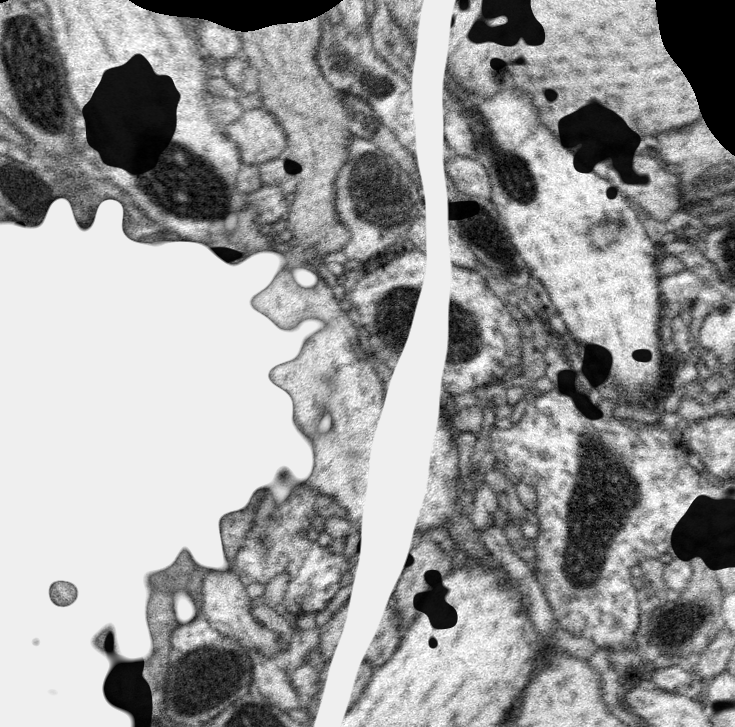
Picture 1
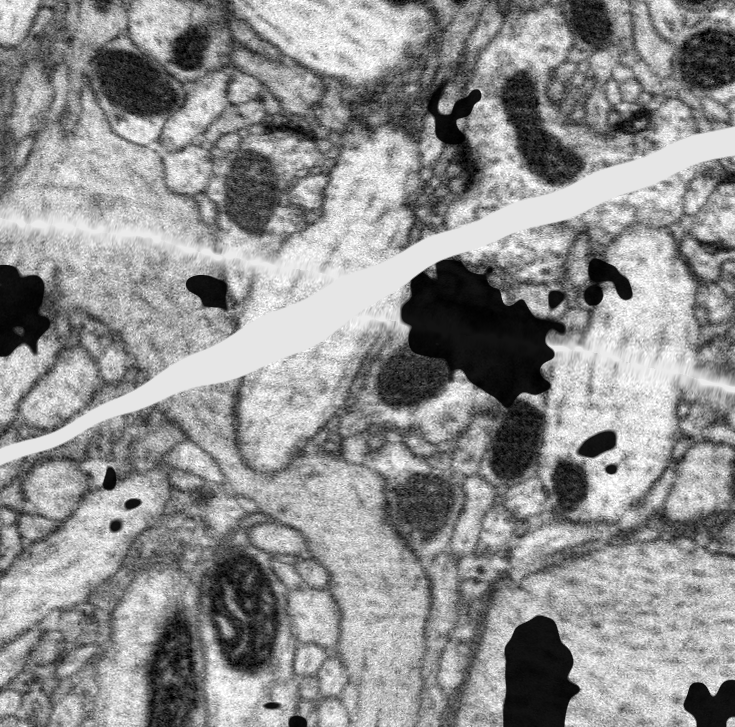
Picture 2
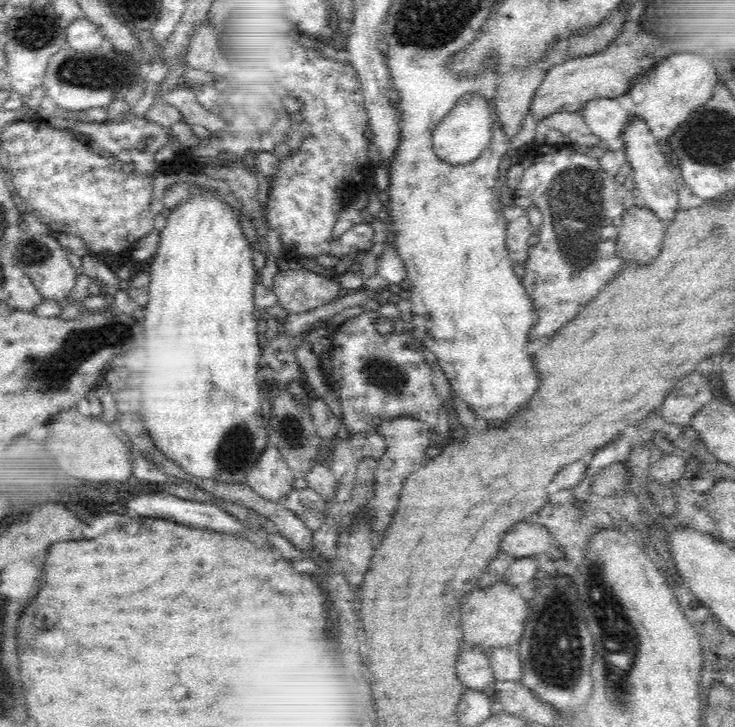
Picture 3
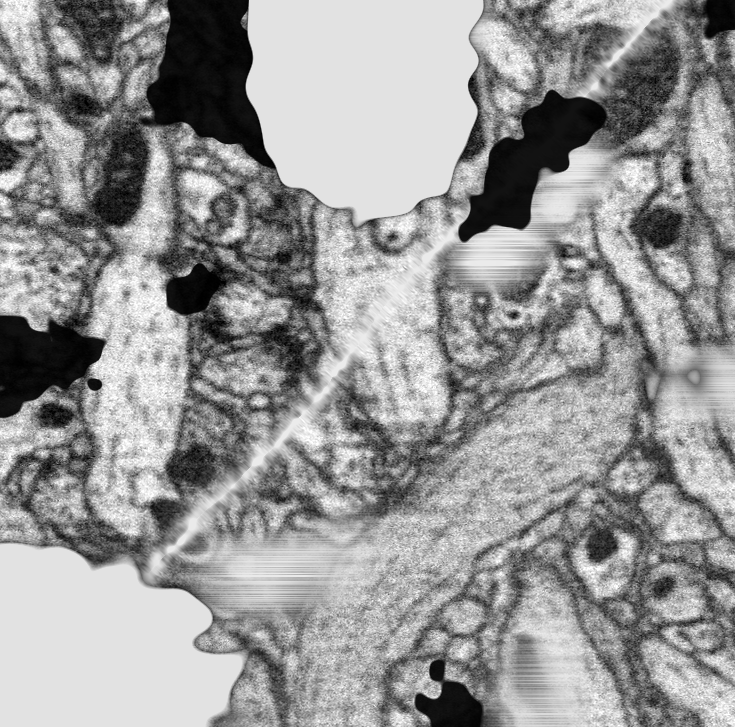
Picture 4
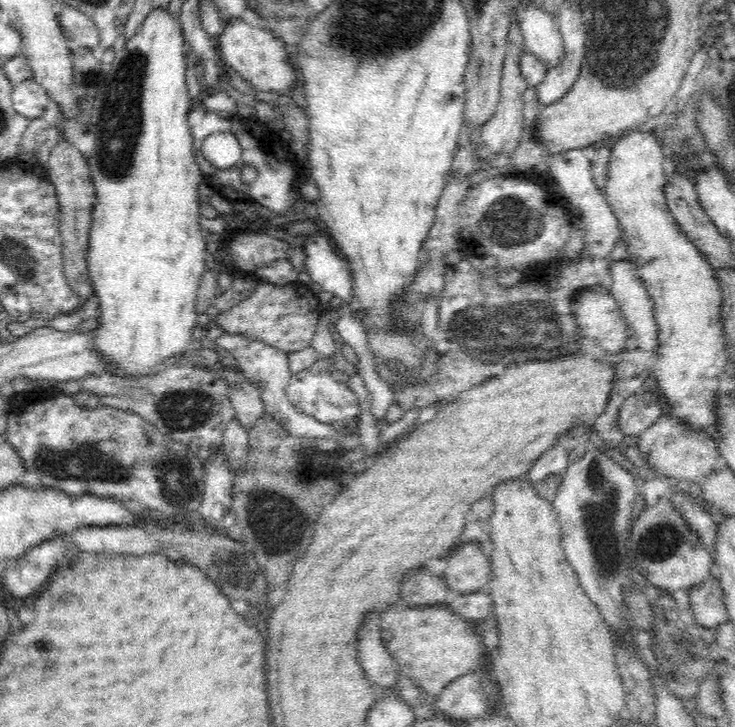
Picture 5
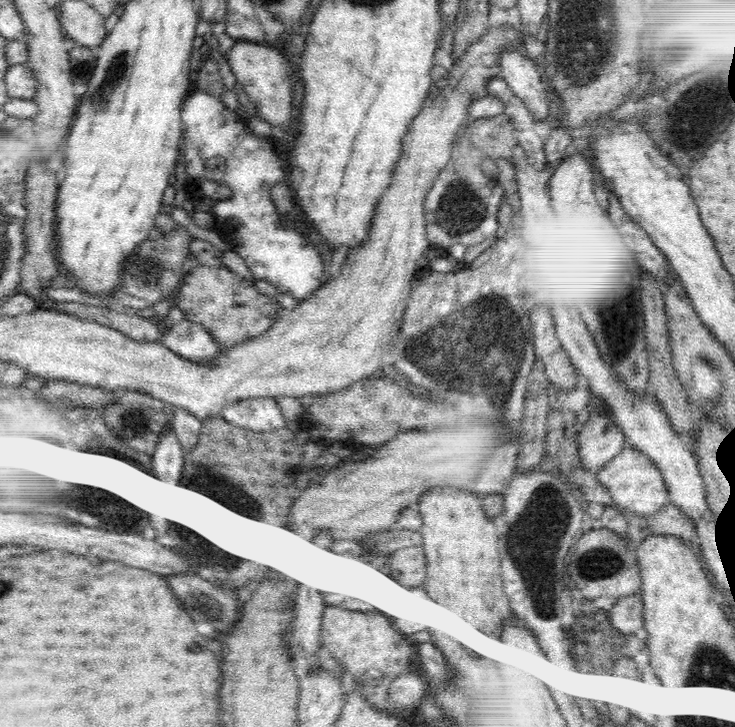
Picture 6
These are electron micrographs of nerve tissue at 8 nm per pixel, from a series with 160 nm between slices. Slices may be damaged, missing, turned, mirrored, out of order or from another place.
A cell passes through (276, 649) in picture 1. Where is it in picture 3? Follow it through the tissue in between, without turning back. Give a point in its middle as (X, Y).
(641, 236)

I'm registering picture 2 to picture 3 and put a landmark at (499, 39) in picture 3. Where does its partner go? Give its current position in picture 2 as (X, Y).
(340, 18)

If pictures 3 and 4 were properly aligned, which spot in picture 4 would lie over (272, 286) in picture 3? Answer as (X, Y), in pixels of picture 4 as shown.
(202, 375)

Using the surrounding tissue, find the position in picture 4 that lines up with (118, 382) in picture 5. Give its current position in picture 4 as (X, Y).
(122, 442)

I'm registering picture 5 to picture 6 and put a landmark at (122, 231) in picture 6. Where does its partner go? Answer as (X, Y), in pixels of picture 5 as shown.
(174, 248)

